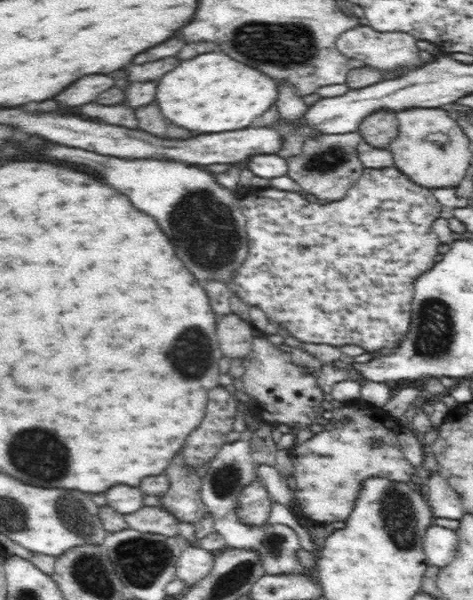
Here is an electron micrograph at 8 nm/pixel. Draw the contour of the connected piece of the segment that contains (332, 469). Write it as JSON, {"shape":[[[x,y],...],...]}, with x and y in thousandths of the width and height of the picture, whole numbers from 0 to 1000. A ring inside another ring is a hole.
{"shape":[[[725,673],[700,683],[696,692],[706,700],[700,708],[645,737],[624,740],[613,750],[622,770],[622,827],[634,840],[632,848],[649,863],[677,873],[734,868],[774,798],[801,795],[860,805],[875,790],[873,775],[848,755],[839,718],[822,717],[814,700],[776,700],[793,697],[789,680]],[[725,693],[738,693],[736,705],[719,703]],[[789,727],[803,730],[818,747],[784,747],[782,732]]]}

